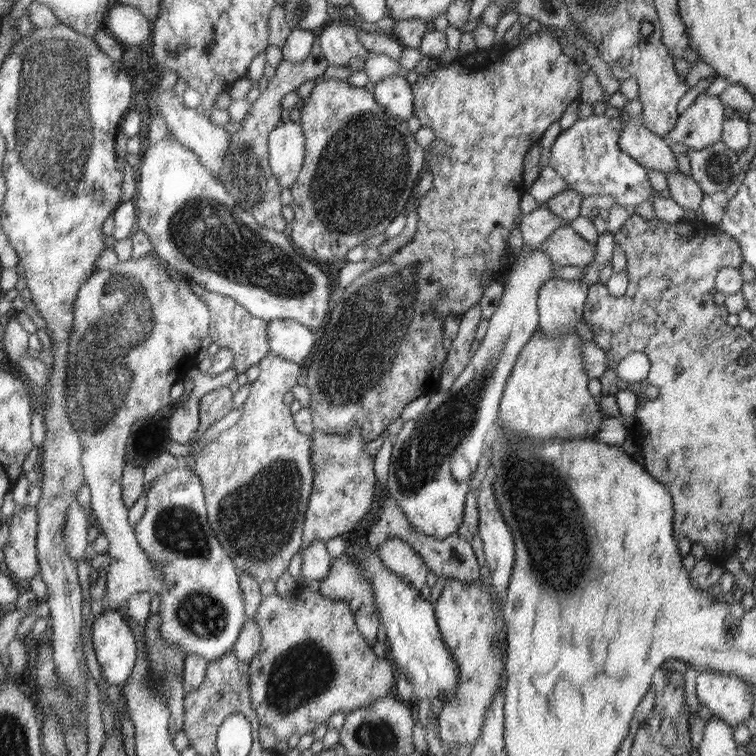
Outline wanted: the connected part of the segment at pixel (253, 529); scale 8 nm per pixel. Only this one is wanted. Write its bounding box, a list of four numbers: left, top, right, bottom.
[191,352,314,584]

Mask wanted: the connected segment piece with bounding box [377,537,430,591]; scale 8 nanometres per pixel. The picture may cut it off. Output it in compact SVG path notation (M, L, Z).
M388 537L378 545L377 550L386 569L396 573L419 591L426 584L426 576L430 570L426 568L424 559L409 542L398 537Z

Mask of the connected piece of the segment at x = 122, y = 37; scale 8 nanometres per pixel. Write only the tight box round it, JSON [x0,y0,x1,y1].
[105,3,153,50]

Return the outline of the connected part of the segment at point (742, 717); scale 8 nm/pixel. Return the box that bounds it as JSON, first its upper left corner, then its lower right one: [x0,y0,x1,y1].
[696,670,754,728]

